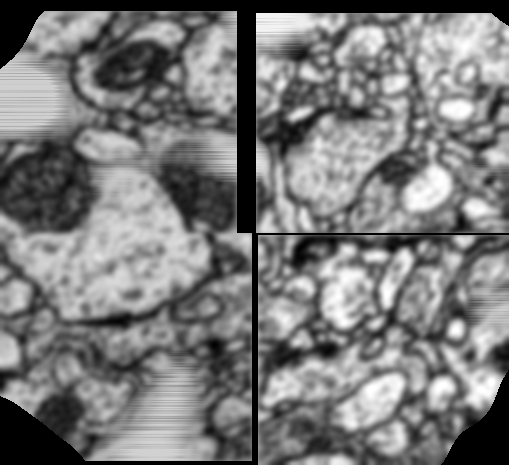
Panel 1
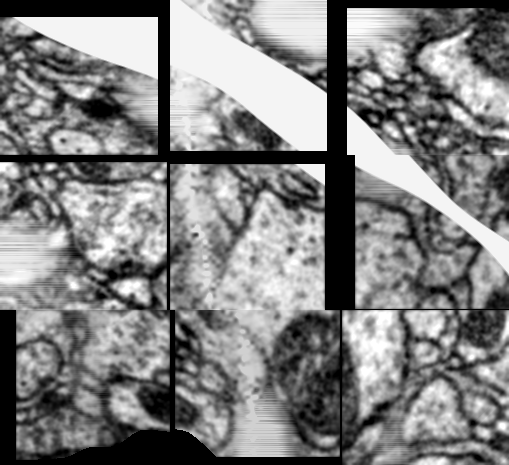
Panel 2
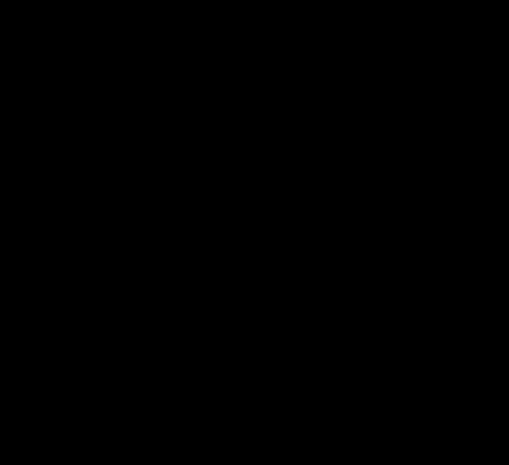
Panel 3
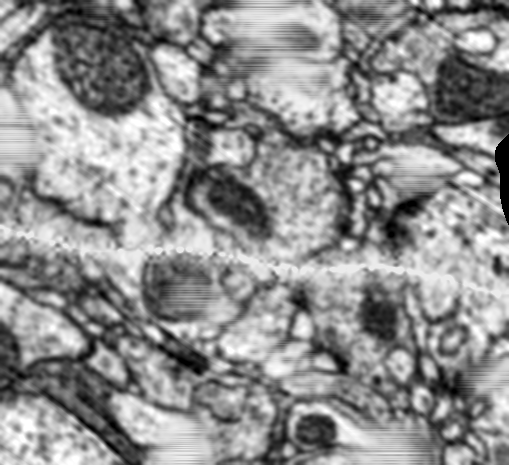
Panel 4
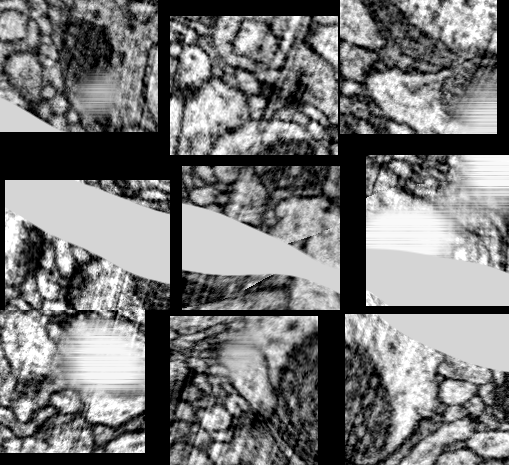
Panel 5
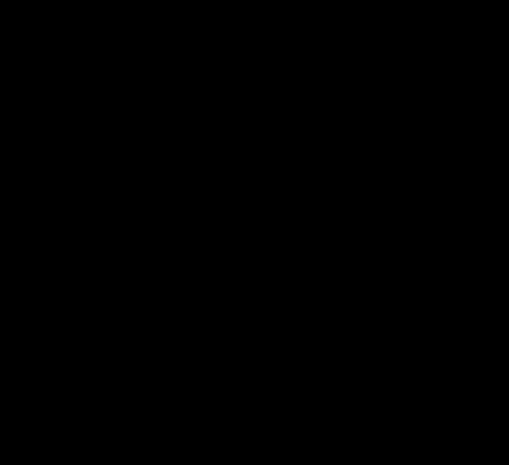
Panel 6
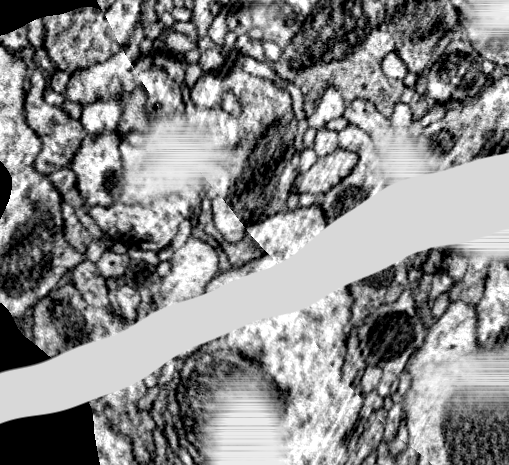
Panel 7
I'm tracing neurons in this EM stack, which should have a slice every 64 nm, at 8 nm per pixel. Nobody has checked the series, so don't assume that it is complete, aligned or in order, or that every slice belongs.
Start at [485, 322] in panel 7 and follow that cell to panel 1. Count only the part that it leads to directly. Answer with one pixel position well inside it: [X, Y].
[373, 402]

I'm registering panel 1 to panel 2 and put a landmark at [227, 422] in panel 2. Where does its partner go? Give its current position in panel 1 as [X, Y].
[97, 102]

